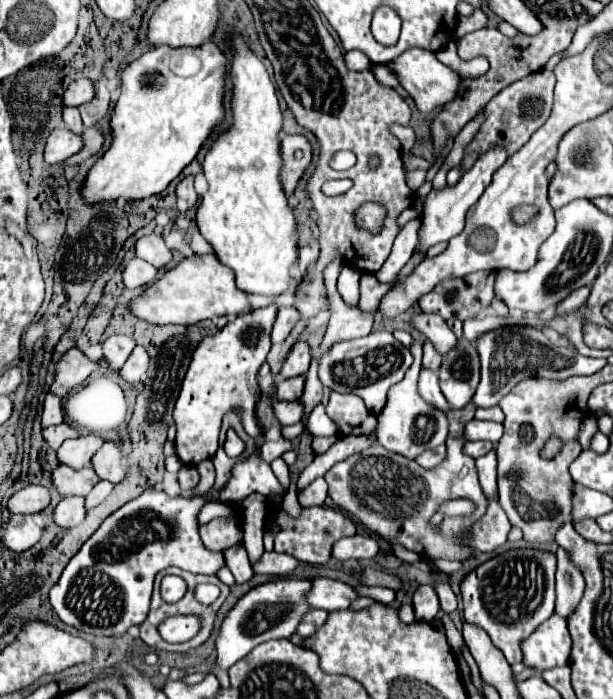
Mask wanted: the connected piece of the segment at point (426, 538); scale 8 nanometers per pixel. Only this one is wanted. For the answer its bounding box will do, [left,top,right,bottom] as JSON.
[326,436,486,560]

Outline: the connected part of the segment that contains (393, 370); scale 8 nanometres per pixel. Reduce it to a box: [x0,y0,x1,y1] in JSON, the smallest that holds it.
[318,332,412,414]

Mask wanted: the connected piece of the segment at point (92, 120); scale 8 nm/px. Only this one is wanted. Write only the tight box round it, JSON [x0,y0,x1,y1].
[80,78,110,126]

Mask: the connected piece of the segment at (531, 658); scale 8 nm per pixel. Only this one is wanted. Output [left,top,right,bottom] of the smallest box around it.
[520,614,572,672]

